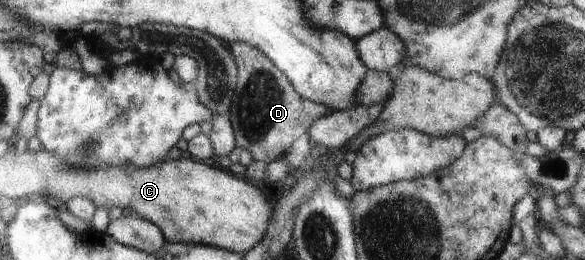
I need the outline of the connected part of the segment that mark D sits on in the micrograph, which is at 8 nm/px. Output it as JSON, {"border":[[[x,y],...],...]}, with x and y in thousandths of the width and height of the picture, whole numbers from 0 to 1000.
{"border":[[[391,165],[391,204],[403,250],[403,323],[388,450],[402,558],[419,573],[434,619],[462,623],[480,604],[497,546],[556,435],[557,412],[515,381],[491,300],[439,181],[426,165]]]}

